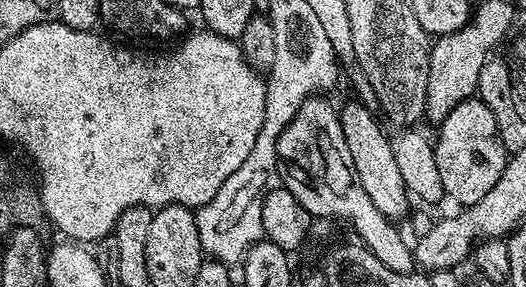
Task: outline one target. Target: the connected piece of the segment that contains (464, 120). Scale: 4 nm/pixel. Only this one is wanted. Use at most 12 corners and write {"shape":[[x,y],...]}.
{"shape":[[459,102],[433,150],[444,195],[477,204],[507,153],[495,114]]}

